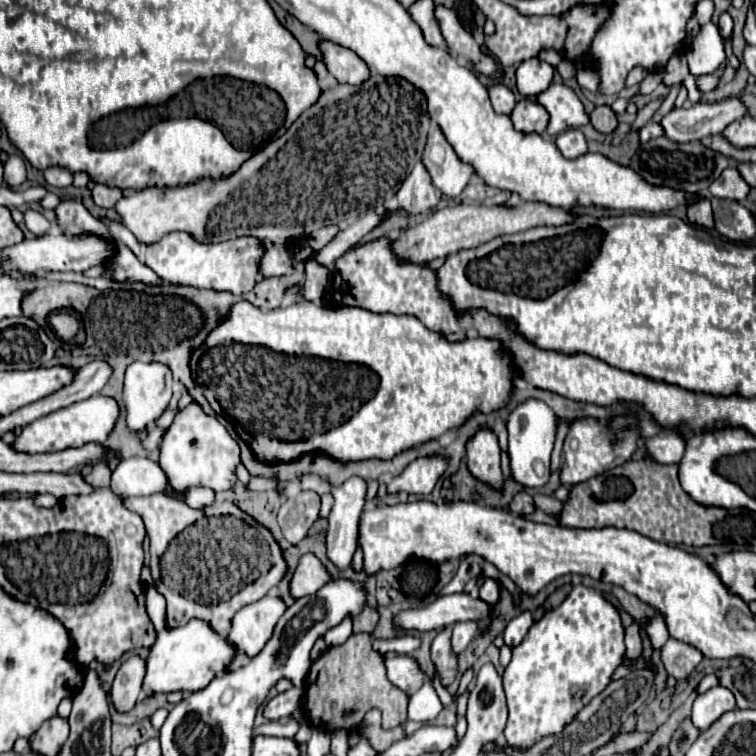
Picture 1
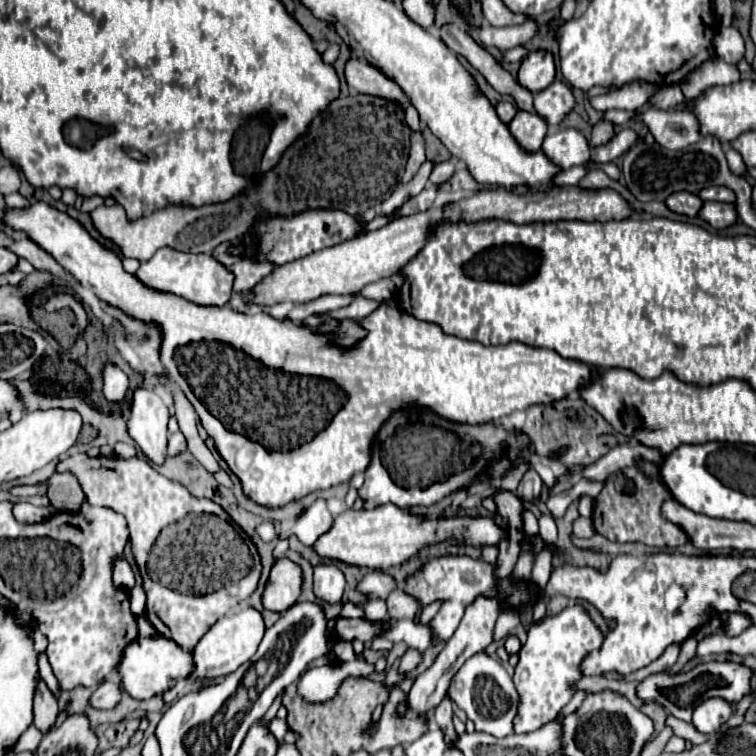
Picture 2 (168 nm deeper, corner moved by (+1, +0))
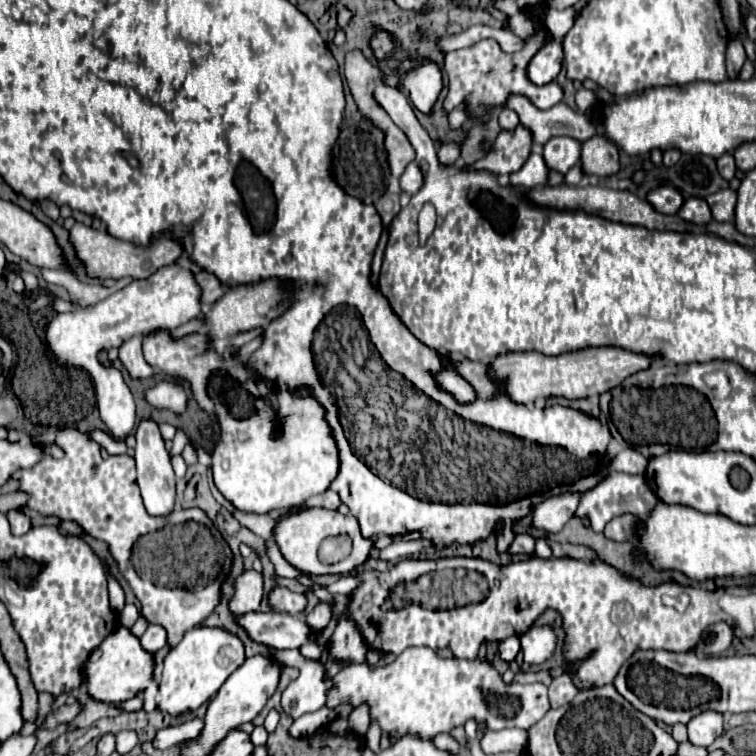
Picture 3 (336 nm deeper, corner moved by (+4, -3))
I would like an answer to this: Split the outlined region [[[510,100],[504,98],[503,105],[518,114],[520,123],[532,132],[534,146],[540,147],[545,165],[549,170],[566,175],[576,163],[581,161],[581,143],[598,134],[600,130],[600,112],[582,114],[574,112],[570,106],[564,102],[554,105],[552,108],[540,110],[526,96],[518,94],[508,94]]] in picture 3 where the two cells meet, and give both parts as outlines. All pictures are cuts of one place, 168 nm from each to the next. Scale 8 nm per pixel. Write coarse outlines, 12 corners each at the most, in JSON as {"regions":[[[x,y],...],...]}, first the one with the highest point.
{"regions":[[[508,94],[518,114],[536,147],[556,136],[583,143],[601,131],[600,112],[582,114],[564,102],[535,108]],[[556,136],[540,146],[549,170],[566,175],[581,161],[581,143]]]}

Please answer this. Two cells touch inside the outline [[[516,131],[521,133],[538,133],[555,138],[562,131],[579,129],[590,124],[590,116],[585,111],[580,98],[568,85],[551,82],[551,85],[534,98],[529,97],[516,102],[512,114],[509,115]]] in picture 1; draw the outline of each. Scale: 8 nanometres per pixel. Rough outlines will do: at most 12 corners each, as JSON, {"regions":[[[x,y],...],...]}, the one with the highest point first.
{"regions":[[[551,82],[535,96],[549,114],[545,135],[590,124],[568,85]],[[532,97],[517,101],[509,117],[516,131],[545,135],[549,114]]]}

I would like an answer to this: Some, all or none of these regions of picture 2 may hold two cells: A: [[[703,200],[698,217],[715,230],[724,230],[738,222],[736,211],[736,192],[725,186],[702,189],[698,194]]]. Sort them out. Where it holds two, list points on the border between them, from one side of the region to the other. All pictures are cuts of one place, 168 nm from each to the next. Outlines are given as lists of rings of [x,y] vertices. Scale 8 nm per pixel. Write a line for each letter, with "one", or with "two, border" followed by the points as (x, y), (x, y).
A: two, border (703, 201), (714, 200), (735, 204)

